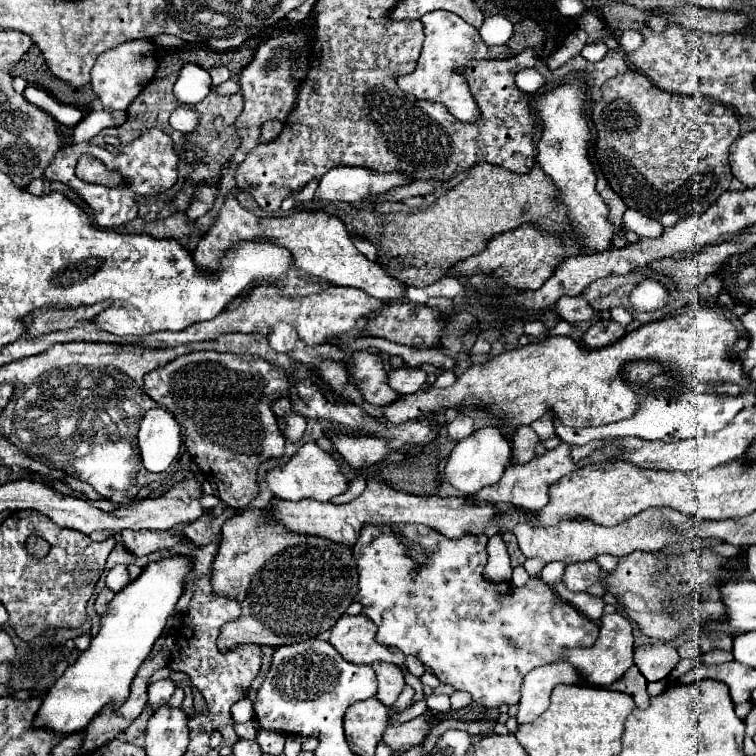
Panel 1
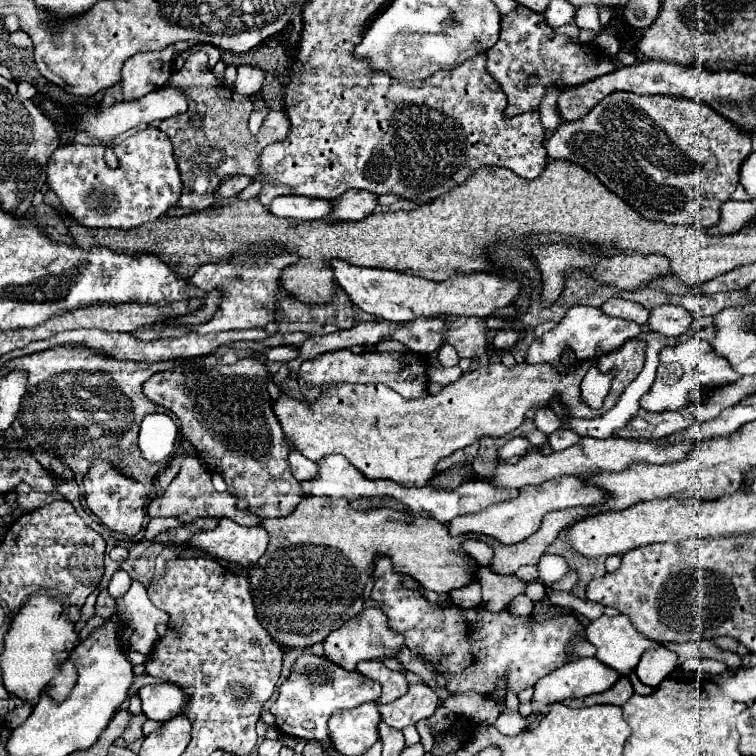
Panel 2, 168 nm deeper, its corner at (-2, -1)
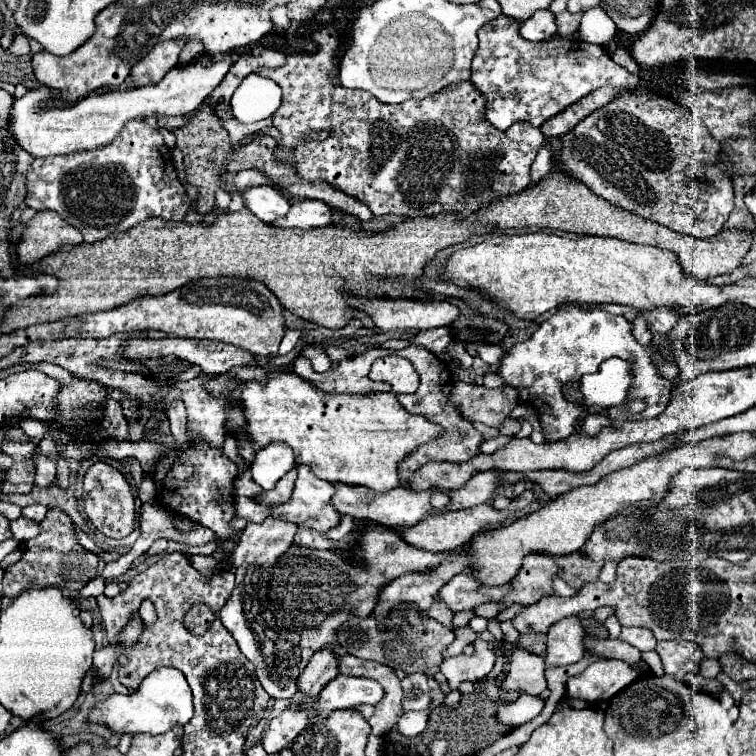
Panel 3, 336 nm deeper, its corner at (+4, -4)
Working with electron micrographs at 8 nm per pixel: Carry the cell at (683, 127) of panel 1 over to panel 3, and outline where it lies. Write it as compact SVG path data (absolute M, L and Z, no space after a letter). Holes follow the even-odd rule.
M636 90L636 92L642 92L642 94L634 94L632 92L624 92L624 94L618 94L618 98L614 98L608 106L600 108L600 110L594 110L590 116L586 116L582 122L578 122L578 126L574 130L570 130L568 134L562 136L562 166L566 170L570 170L578 180L582 180L594 194L598 194L600 198L608 200L610 204L626 210L626 212L632 212L632 214L638 214L638 216L652 216L652 218L646 218L650 222L656 222L656 224L662 224L674 232L680 232L680 234L690 234L694 238L712 238L714 234L718 234L722 230L722 224L728 220L728 214L732 210L732 202L734 202L734 192L732 192L732 178L728 176L722 176L720 170L716 168L716 158L718 158L718 150L720 150L720 144L714 142L710 130L706 130L706 126L694 118L684 106L680 106L678 102L666 98L664 94L658 94L656 90ZM690 162L704 162L708 170L714 168L714 174L708 174L710 176L710 184L694 184L690 186L688 184L688 178L686 178L686 168L690 166Z

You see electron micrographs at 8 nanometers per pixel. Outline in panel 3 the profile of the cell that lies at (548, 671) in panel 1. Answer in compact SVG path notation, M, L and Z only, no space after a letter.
M598 660L590 664L580 676L568 680L568 696L588 702L610 700L624 686L642 676L644 664L632 666L622 660Z

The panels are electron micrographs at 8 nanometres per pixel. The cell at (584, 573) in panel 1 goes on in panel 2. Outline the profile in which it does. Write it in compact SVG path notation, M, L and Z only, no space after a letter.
M570 571L562 581L558 581L558 583L554 583L552 585L552 589L560 589L560 591L570 591L574 585L578 583L578 571Z

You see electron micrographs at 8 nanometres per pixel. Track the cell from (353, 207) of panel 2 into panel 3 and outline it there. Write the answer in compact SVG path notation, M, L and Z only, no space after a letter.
M302 200L290 206L290 212L284 218L274 220L276 228L318 228L332 222L332 210L318 200Z

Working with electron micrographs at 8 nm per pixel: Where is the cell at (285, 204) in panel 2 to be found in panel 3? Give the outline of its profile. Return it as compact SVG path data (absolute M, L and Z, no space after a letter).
M272 186L246 188L242 192L242 198L244 198L244 206L266 224L286 216L290 210L290 202L286 202L286 198Z

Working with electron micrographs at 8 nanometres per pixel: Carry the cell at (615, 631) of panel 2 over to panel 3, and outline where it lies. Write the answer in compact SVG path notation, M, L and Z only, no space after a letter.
M622 628L620 640L636 646L638 650L654 650L656 648L656 638L646 628Z

